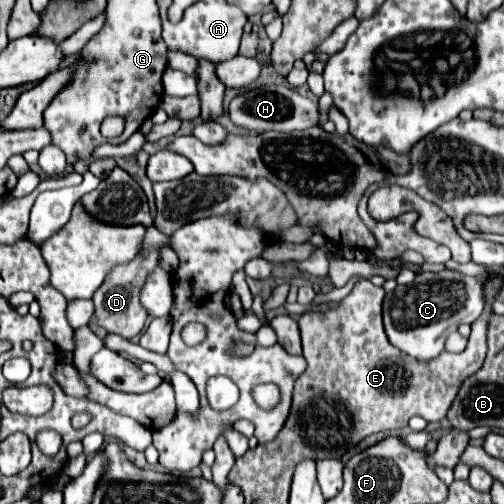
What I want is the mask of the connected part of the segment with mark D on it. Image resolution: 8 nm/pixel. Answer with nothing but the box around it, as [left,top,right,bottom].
[93,226,169,340]

